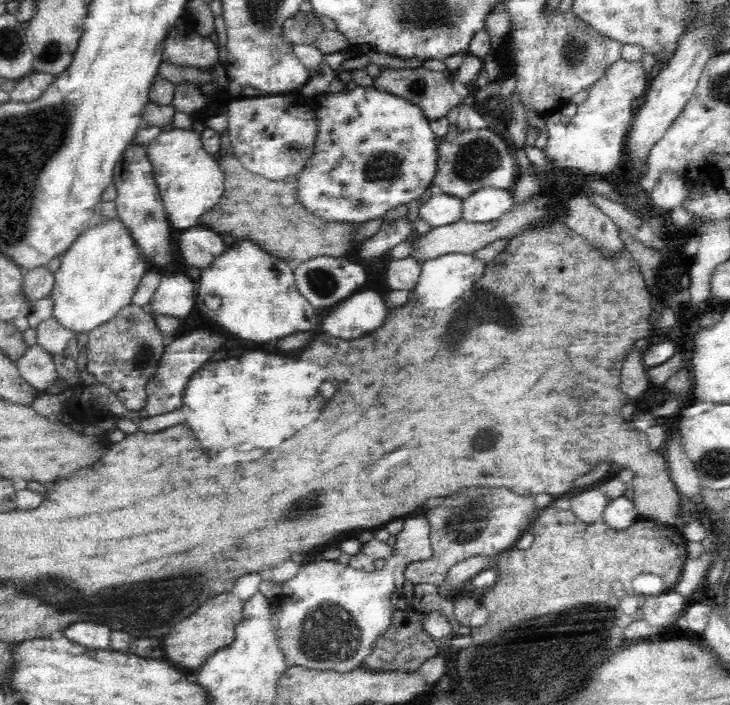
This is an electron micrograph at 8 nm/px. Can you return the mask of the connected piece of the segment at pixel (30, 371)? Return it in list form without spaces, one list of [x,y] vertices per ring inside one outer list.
[[[40,345],[27,347],[20,360],[16,360],[16,367],[22,378],[40,392],[50,388],[59,378],[53,354],[44,350]]]

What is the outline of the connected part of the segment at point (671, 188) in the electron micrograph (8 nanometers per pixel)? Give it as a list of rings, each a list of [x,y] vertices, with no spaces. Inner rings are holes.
[[[666,170],[650,193],[654,206],[658,206],[664,214],[670,214],[673,208],[682,205],[682,200],[687,196],[687,185],[678,173]]]

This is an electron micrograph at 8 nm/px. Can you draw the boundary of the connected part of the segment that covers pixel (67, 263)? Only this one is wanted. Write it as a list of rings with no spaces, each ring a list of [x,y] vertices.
[[[106,219],[101,223],[94,223],[92,227],[85,230],[61,255],[61,264],[54,273],[55,284],[49,297],[53,302],[52,317],[67,330],[77,333],[91,333],[94,329],[111,321],[125,306],[132,304],[132,298],[140,279],[148,272],[148,265],[144,256],[133,244],[132,235],[125,228],[125,224],[119,219]]]

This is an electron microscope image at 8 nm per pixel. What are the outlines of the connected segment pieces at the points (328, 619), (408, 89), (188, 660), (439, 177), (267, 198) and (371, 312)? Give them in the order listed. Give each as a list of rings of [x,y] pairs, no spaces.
[[[408,518],[397,535],[393,554],[390,555],[386,566],[372,573],[364,573],[332,560],[318,560],[318,562],[300,565],[298,573],[283,582],[282,594],[278,596],[282,598],[282,604],[280,604],[282,616],[278,618],[276,644],[280,652],[284,653],[287,667],[348,673],[348,670],[362,666],[364,658],[371,655],[376,642],[382,638],[390,626],[394,609],[391,596],[402,591],[406,566],[412,562],[430,560],[434,556],[429,531],[430,525],[424,522],[424,518]]]
[[[384,68],[378,78],[374,78],[374,87],[380,91],[392,92],[400,98],[417,105],[427,116],[428,121],[445,118],[452,108],[460,105],[461,98],[452,86],[447,72],[428,70],[428,68],[404,68],[390,70]]]
[[[246,574],[236,584],[234,590],[228,594],[218,594],[216,598],[210,598],[196,610],[196,614],[190,614],[184,622],[176,624],[164,640],[165,658],[170,663],[180,664],[187,669],[199,670],[215,652],[226,648],[235,640],[236,628],[243,622],[243,607],[252,596],[259,591],[259,584],[263,576],[260,574]]]
[[[456,124],[449,126],[448,132],[439,138],[439,158],[435,172],[435,184],[444,194],[454,195],[460,200],[469,198],[470,194],[482,187],[496,187],[510,189],[516,184],[517,167],[514,151],[506,139],[500,137],[495,131],[486,128],[460,131]]]
[[[227,151],[218,157],[218,161],[222,172],[226,172],[226,194],[222,202],[200,216],[200,224],[206,224],[216,232],[232,234],[240,240],[252,240],[262,250],[276,254],[276,258],[288,258],[287,262],[304,262],[305,259],[318,258],[320,255],[340,258],[356,250],[354,236],[358,225],[325,221],[320,217],[312,218],[312,213],[306,212],[304,206],[300,206],[300,202],[296,202],[296,198],[292,196],[292,184],[296,186],[296,180],[292,176],[282,180],[266,180],[246,170],[240,160]]]
[[[358,290],[336,305],[322,320],[322,330],[334,338],[362,338],[383,326],[389,309],[374,290]]]

